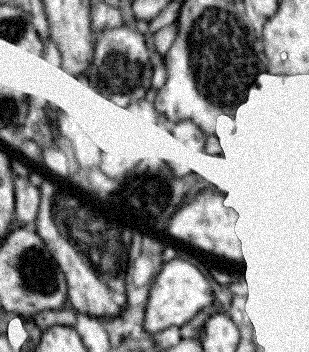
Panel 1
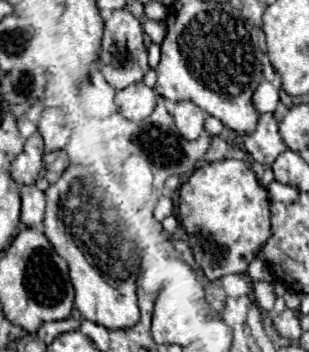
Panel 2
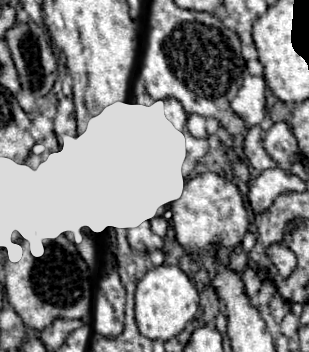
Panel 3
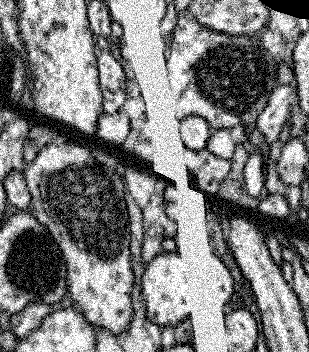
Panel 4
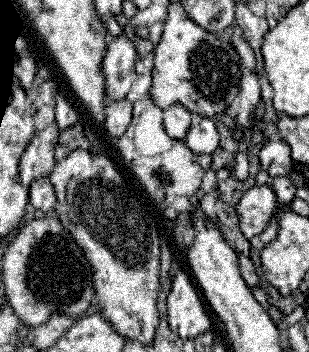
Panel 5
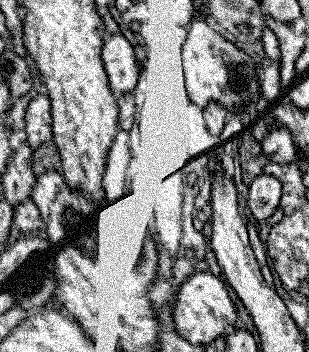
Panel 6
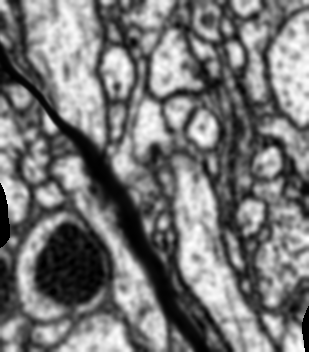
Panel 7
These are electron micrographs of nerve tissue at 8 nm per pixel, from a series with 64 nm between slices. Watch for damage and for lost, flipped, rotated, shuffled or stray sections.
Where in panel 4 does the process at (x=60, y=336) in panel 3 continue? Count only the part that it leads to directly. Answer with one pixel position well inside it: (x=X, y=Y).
(x=22, y=324)

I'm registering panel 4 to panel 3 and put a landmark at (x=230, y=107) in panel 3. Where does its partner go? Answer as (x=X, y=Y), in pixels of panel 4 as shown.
(x=258, y=121)

